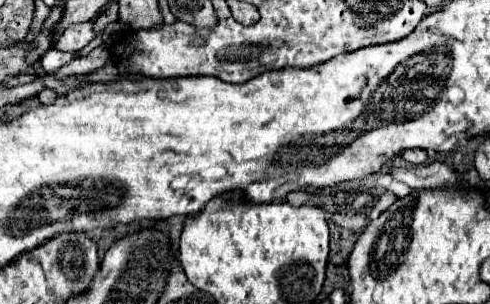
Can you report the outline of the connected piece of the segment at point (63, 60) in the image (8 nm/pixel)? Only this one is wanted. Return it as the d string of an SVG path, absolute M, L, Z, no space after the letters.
M89 46L83 48L83 50L79 50L79 52L75 52L75 54L71 54L71 52L59 52L57 48L53 48L53 50L49 50L49 52L41 58L41 66L43 66L43 70L45 70L47 74L55 74L61 66L69 64L69 62L75 60L75 58L87 56L89 52L91 52Z

